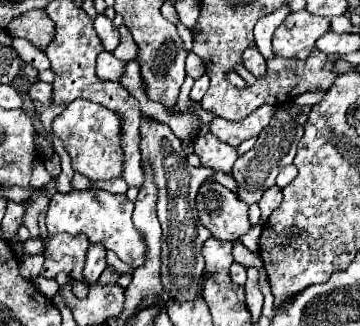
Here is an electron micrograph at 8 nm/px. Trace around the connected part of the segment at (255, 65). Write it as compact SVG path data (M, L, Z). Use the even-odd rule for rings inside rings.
M253 47L253 49L247 49L245 53L243 53L243 65L245 65L245 69L249 71L249 73L253 73L255 77L263 77L265 75L265 59L263 59L263 55L257 51L257 47Z

